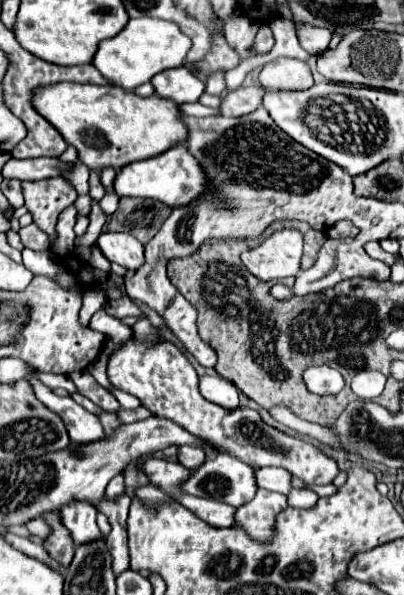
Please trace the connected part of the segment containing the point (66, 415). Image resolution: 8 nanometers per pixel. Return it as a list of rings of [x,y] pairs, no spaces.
[[[29,375],[29,383],[35,391],[35,397],[47,409],[51,409],[53,413],[57,413],[63,419],[73,443],[77,443],[77,445],[79,443],[91,443],[91,441],[105,437],[99,419],[93,413],[89,413],[87,409],[83,409],[79,403],[75,403],[71,397],[55,395],[51,387],[45,387],[37,379],[37,375]]]

